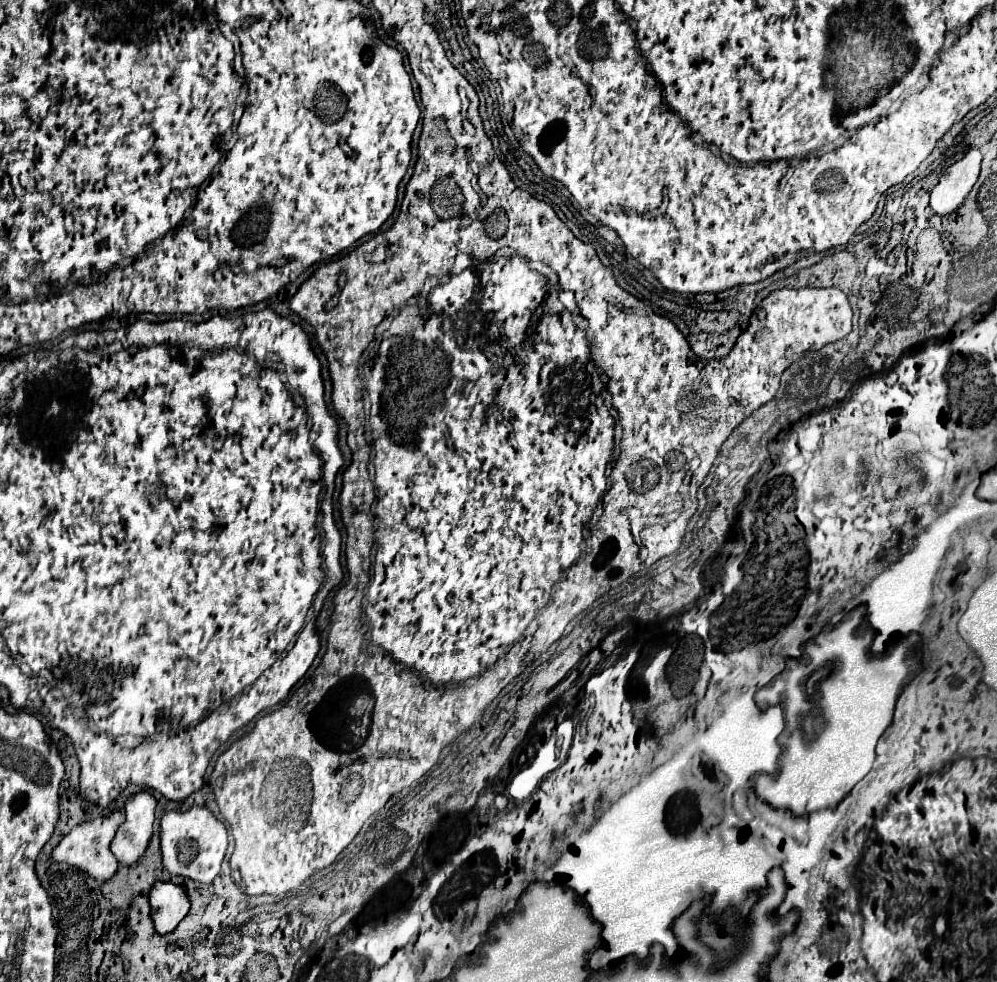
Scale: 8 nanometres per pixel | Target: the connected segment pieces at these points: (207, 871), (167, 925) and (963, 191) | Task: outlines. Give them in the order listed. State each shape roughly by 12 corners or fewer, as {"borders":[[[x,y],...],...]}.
{"borders":[[[205,807],[161,817],[163,867],[211,883],[227,849]],[[155,883],[149,905],[155,931],[167,935],[191,903],[183,887]],[[971,149],[941,175],[931,209],[949,215],[979,177],[981,151]]]}

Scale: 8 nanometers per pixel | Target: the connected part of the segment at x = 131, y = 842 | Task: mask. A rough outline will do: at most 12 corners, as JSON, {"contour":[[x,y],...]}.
{"contour":[[137,791],[111,841],[117,861],[133,867],[153,835],[155,799]]}

